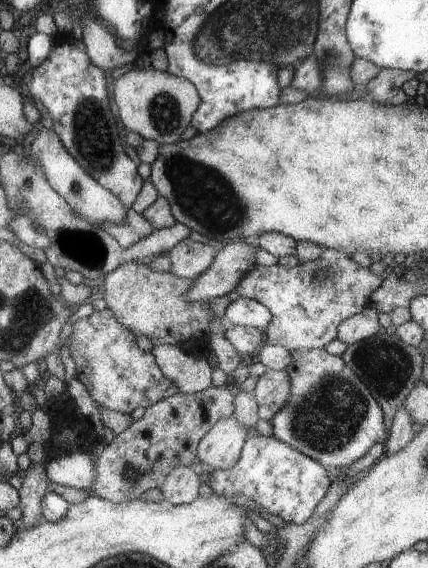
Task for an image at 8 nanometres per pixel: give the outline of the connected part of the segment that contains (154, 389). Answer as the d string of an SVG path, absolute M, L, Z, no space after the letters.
M110 308L94 312L73 325L70 352L76 363L76 378L86 386L99 408L132 415L138 407L148 409L162 398L179 392L178 386L163 376L152 352L141 350L136 339L136 334Z

